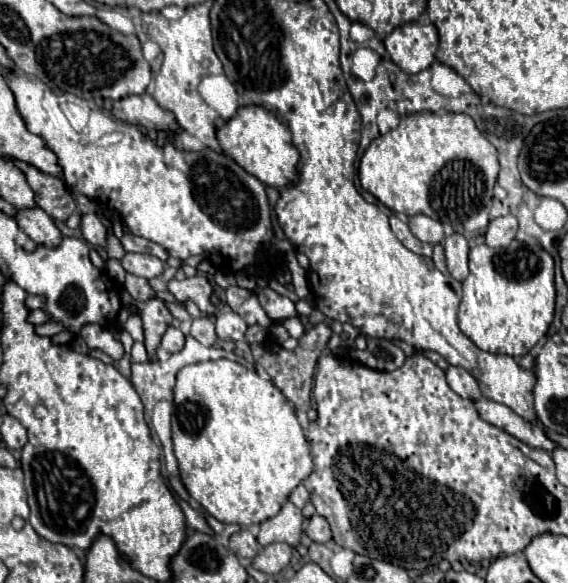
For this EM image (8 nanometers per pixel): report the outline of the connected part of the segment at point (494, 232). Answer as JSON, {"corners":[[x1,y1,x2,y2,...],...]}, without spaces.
{"corners":[[513,214,503,216,503,218,495,218,489,222,489,228,485,232,485,244,491,248,505,248,507,244,513,242,517,228,519,228,519,224]]}

